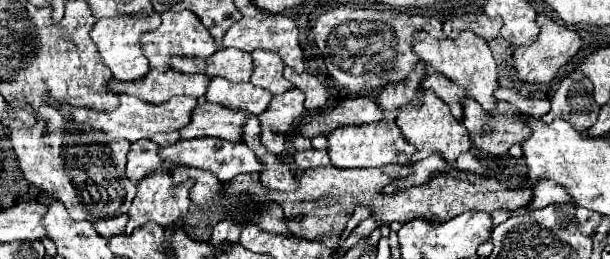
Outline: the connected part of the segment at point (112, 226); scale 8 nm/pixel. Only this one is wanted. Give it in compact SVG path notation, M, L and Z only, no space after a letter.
M117 216L117 218L109 218L109 220L99 220L99 222L95 222L95 226L101 234L105 234L105 238L111 238L111 236L125 232L127 220L129 220L127 216Z

